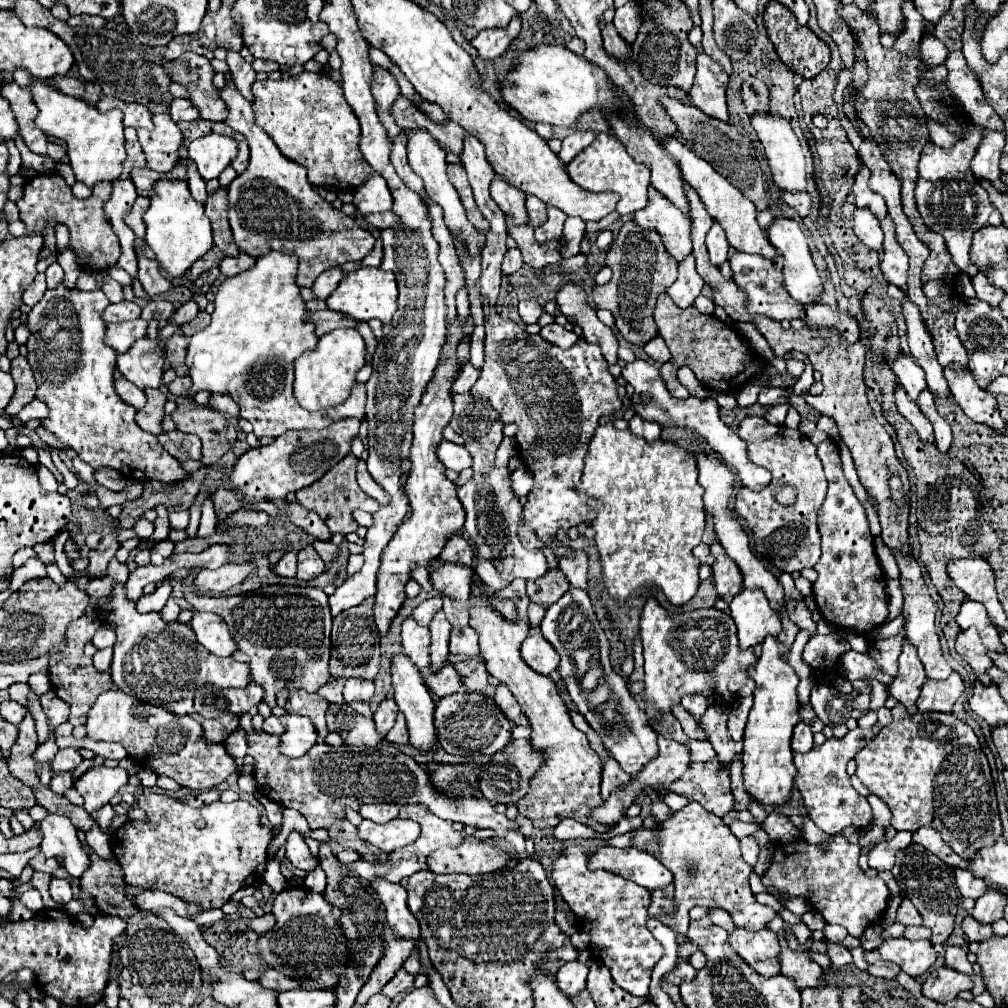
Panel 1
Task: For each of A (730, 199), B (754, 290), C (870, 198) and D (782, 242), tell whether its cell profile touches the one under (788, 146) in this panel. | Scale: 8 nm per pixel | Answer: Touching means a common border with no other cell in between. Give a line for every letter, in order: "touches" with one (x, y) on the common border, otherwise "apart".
A: apart
B: apart
C: apart
D: apart

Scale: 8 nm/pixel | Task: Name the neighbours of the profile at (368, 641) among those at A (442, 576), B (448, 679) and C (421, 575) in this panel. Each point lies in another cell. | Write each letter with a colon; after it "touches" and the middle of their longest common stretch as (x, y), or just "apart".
A: apart
B: apart
C: apart

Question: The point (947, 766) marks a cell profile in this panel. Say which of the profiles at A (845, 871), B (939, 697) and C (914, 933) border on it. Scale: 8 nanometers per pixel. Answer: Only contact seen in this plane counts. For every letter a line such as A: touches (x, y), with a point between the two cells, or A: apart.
A: apart
B: touches (933, 711)
C: apart

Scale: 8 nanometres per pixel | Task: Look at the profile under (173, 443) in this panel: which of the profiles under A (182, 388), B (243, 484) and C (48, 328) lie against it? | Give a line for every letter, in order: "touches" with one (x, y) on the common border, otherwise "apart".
A: apart
B: apart
C: touches (167, 451)

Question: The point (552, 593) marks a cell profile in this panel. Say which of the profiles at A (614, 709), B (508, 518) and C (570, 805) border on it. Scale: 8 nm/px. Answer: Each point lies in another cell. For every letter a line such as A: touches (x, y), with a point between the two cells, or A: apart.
A: touches (559, 598)
B: touches (539, 577)
C: touches (526, 591)

